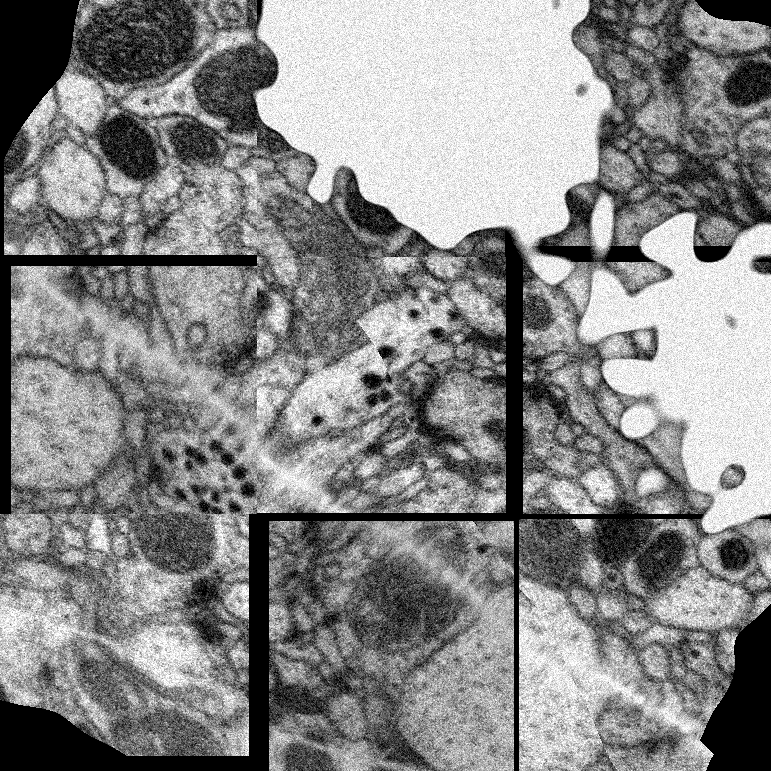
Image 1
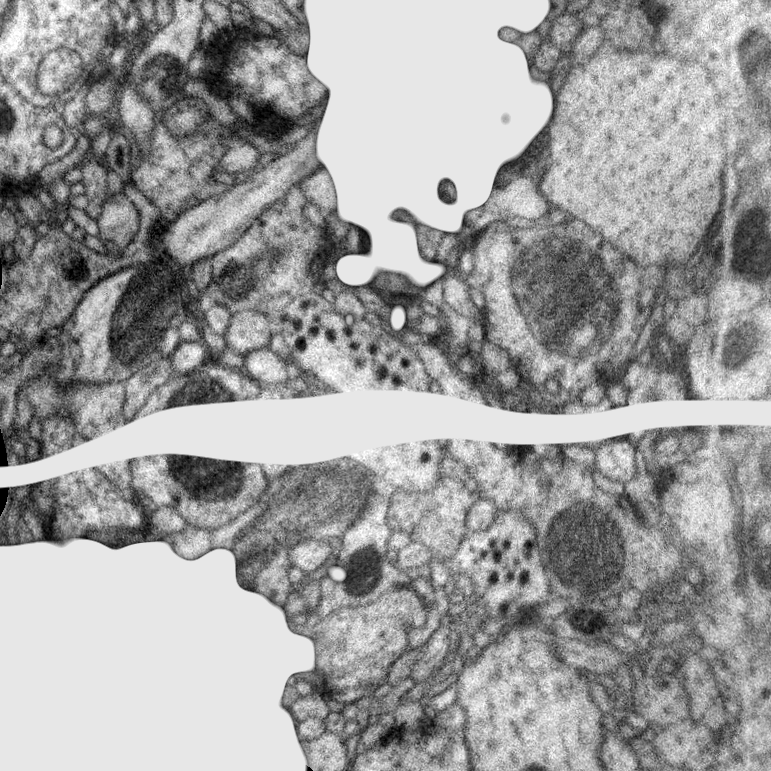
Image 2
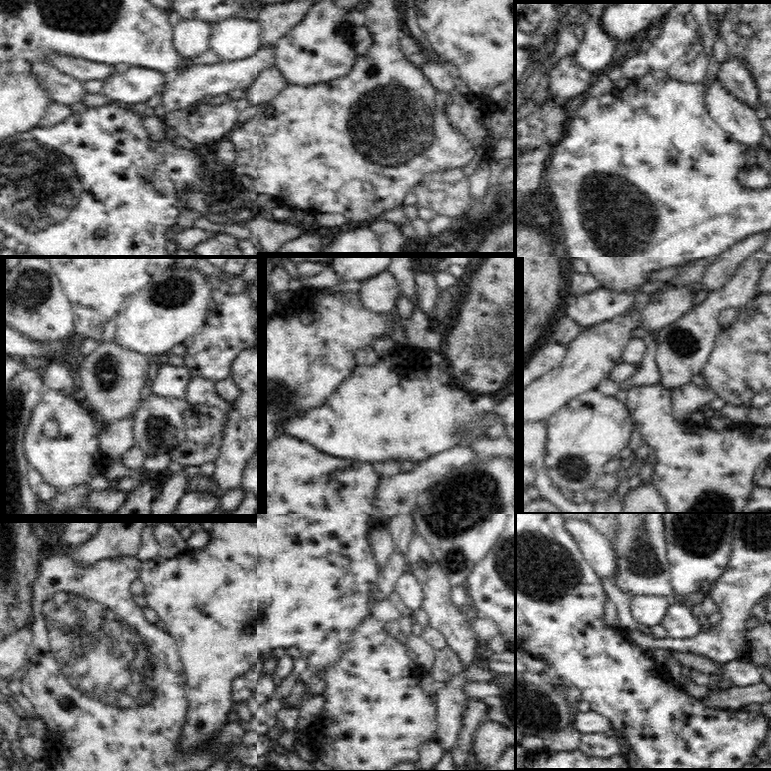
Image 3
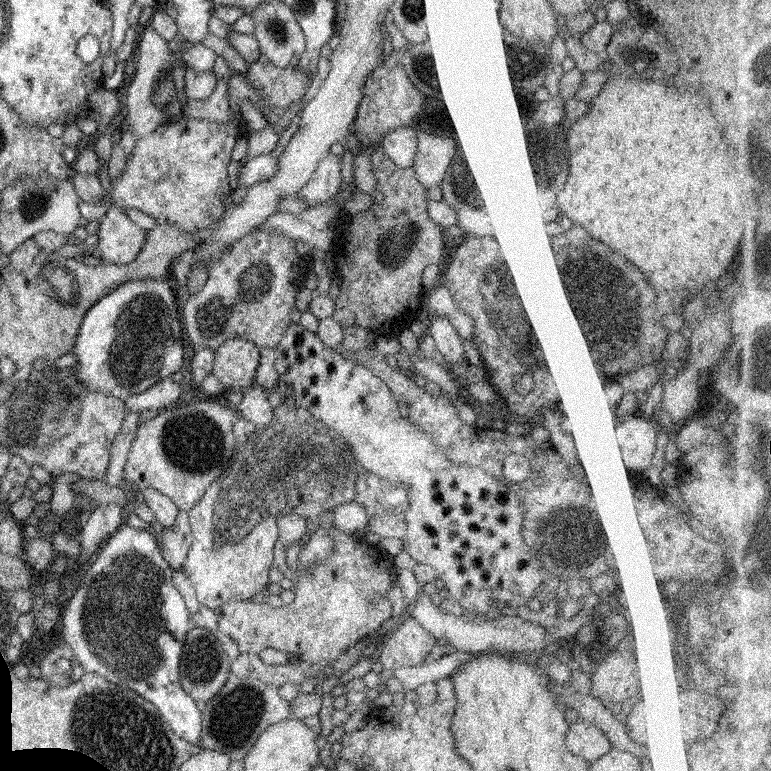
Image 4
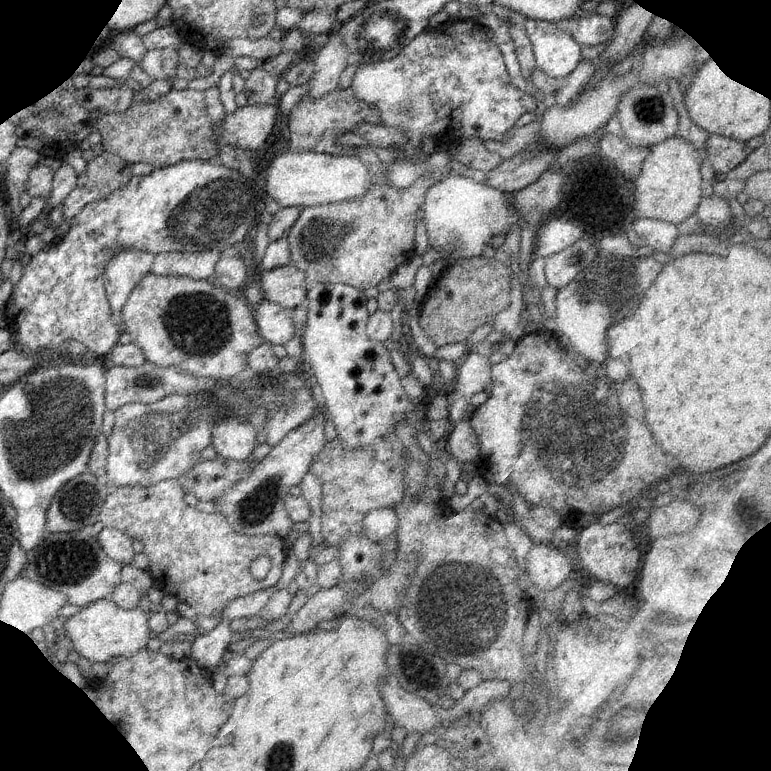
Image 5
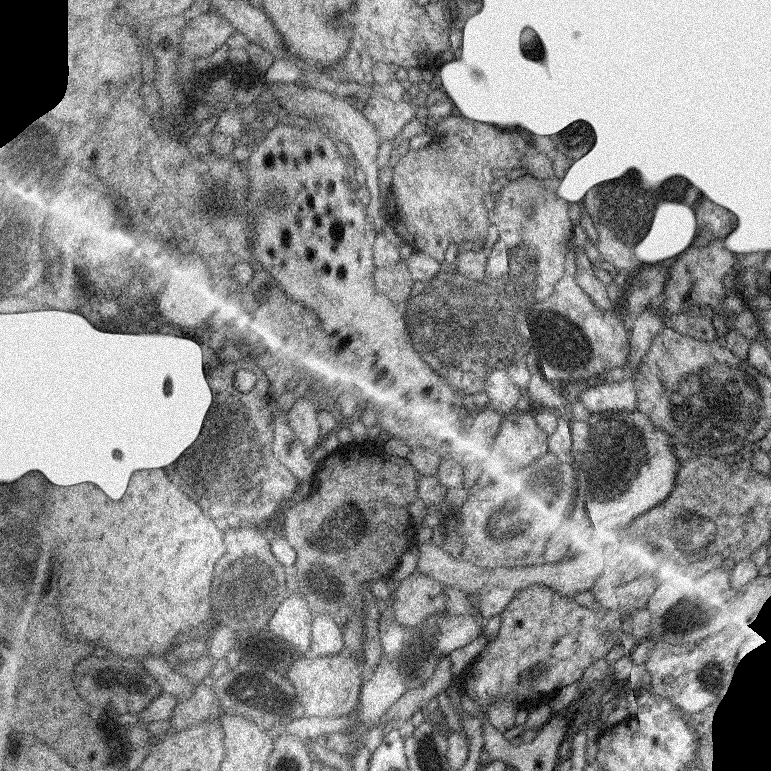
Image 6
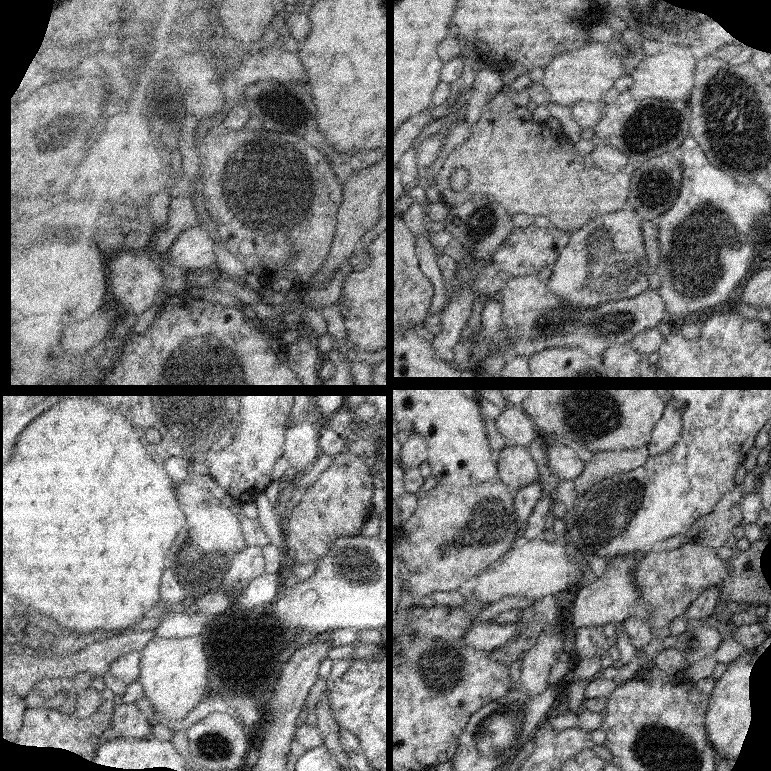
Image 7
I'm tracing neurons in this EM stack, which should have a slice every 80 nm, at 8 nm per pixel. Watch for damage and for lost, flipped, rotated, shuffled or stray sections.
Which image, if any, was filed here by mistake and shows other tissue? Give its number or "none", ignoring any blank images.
3

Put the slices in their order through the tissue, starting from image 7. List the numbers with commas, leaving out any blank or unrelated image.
7, 5, 2, 1, 4, 6

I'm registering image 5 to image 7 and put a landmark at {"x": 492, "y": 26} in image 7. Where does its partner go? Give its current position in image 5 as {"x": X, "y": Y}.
{"x": 185, "y": 700}

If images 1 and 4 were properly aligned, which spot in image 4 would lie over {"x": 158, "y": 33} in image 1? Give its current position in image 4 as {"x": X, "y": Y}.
{"x": 114, "y": 728}

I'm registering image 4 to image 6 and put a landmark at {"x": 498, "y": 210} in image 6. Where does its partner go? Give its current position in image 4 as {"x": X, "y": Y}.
{"x": 265, "y": 565}

